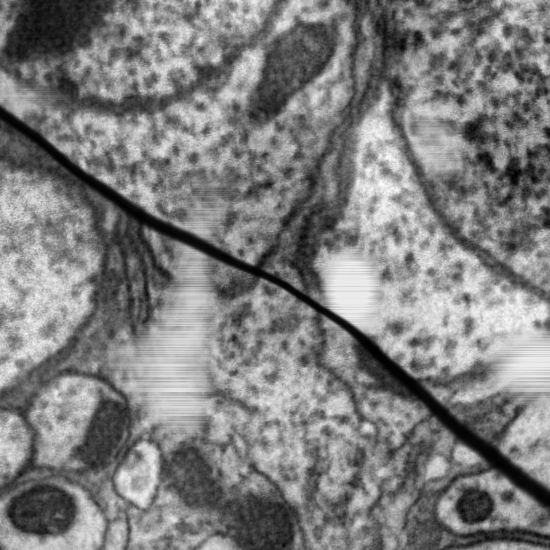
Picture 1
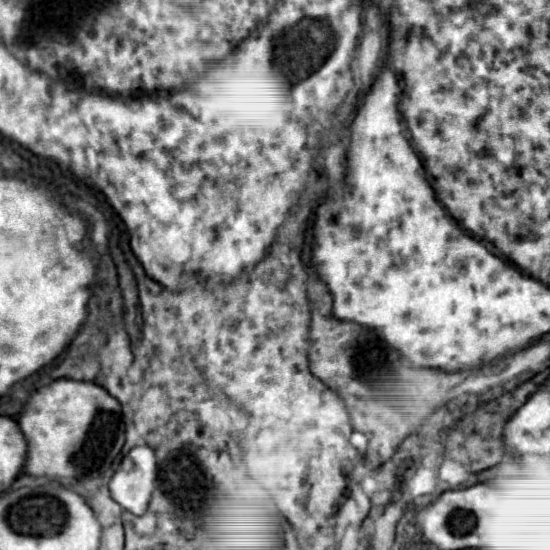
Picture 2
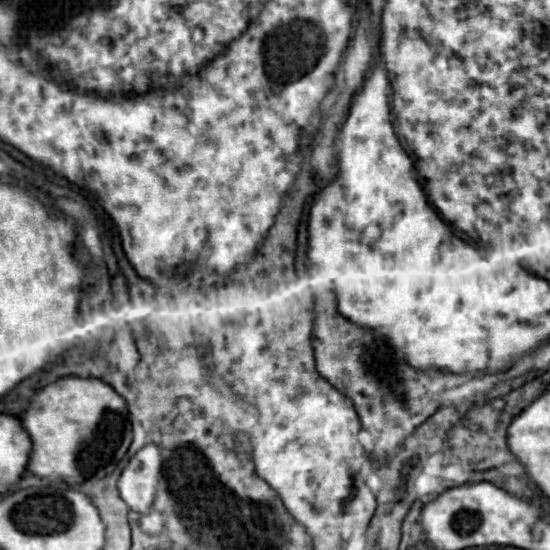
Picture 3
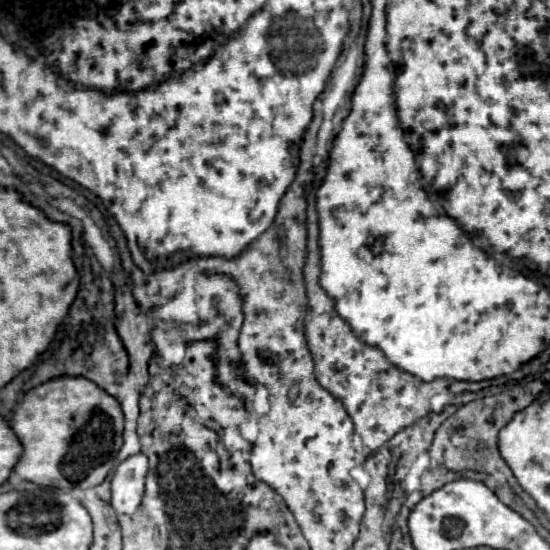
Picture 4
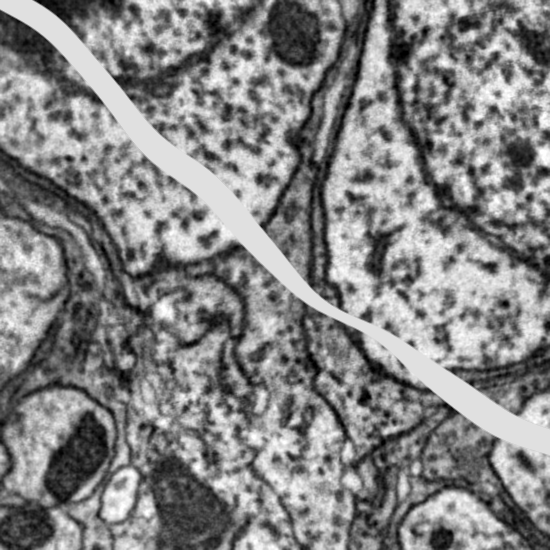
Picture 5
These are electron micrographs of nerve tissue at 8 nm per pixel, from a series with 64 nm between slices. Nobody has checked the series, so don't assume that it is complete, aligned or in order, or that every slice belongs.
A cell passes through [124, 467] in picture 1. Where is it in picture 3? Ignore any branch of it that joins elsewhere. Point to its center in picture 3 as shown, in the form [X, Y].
[138, 484]

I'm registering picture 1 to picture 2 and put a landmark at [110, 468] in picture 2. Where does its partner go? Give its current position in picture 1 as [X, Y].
[115, 462]

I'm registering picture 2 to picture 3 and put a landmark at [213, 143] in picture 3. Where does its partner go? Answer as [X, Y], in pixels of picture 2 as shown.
[220, 142]

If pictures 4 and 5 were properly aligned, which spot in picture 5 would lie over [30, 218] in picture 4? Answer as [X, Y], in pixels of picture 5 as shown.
[23, 228]

